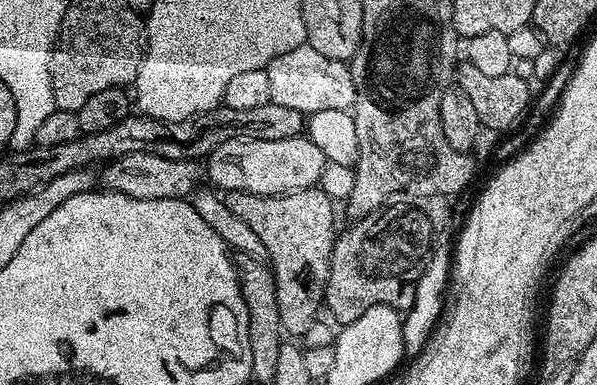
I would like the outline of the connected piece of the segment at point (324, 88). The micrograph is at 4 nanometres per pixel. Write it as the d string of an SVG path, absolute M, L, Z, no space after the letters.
M307 44L294 48L294 52L282 52L282 56L278 56L266 69L270 82L269 99L274 104L282 104L282 108L294 108L307 116L326 112L326 108L351 111L356 103L351 69L330 56L322 56L322 52Z

